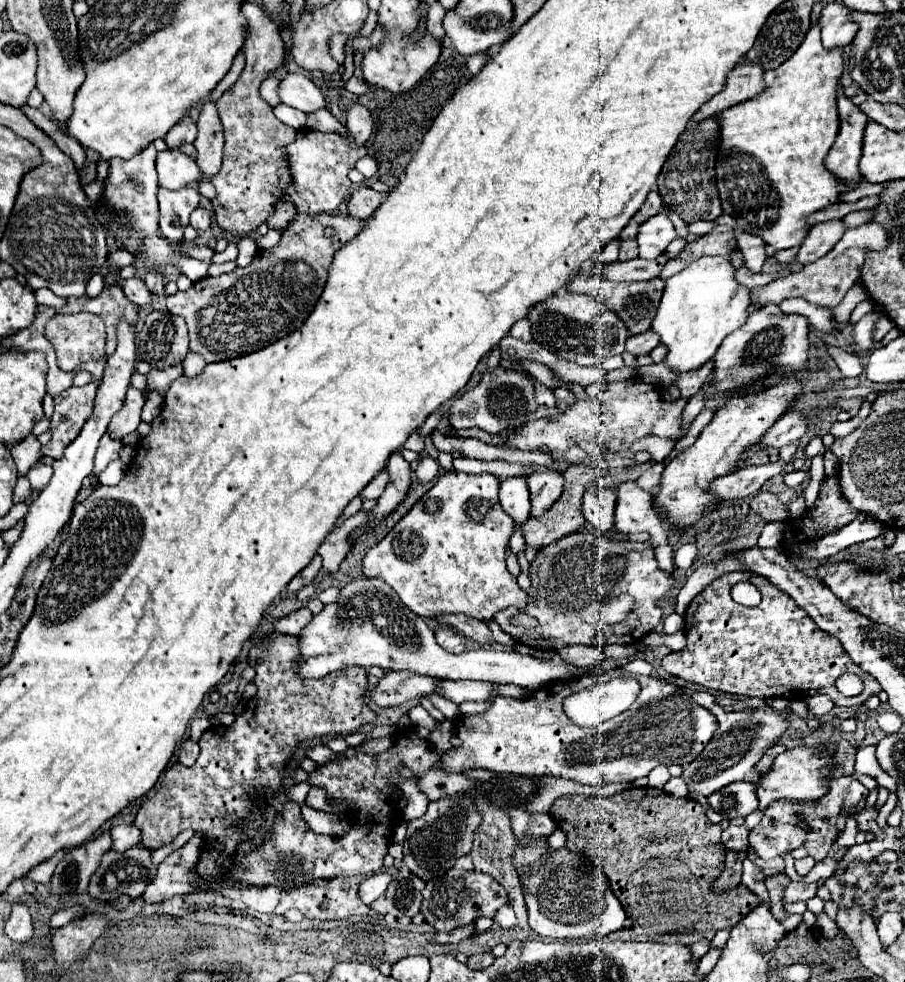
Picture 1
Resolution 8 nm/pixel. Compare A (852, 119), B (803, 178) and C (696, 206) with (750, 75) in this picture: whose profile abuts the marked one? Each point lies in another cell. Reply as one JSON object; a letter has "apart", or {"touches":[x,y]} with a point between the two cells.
{"A":"apart","B":{"touches":[747,99]},"C":{"touches":[703,119]}}

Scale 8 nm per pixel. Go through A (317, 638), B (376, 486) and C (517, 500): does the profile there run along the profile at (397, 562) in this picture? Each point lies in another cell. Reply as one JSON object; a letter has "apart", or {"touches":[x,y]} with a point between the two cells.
{"A":{"touches":[396,593]},"B":"apart","C":{"touches":[505,512]}}

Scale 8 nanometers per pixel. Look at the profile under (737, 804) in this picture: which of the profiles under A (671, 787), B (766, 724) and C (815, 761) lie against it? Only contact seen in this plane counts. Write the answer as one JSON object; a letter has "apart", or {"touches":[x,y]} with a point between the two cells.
{"A":"apart","B":{"touches":[727,784]},"C":{"touches":[756,794]}}

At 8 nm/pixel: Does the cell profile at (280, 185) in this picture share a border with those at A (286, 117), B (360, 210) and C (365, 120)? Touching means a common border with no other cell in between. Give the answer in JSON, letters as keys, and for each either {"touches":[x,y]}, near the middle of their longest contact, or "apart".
{"A":{"touches":[283,122]},"B":"apart","C":"apart"}

